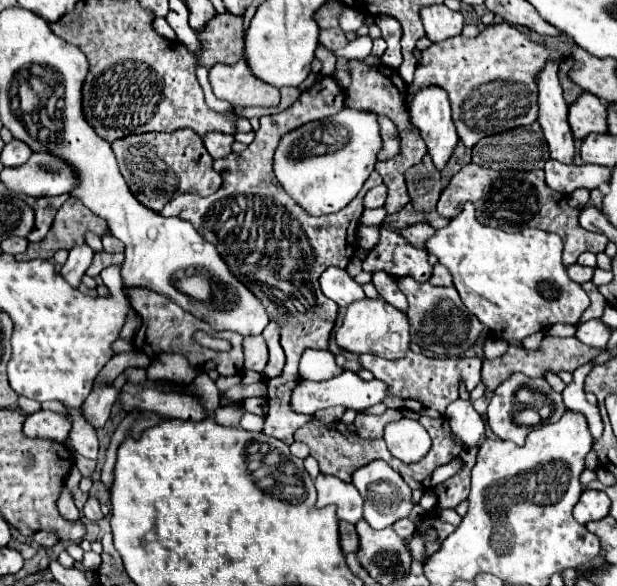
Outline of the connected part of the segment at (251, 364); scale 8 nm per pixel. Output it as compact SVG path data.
M247 336L243 340L243 350L245 350L245 370L255 370L263 372L267 364L267 344L263 336Z

